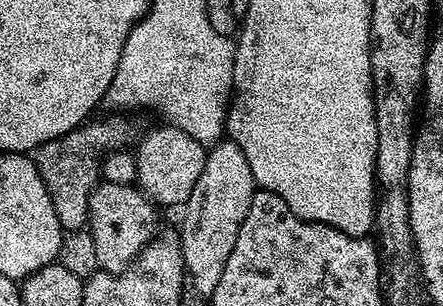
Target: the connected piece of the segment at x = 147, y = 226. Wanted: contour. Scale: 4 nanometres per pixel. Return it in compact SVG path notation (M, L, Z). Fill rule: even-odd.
M100 181L91 191L87 221L93 242L97 248L100 268L114 275L120 275L136 257L156 238L155 226L160 212L138 186L126 183L113 185ZM156 211L156 212L155 212Z

